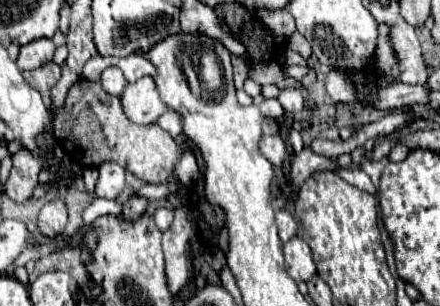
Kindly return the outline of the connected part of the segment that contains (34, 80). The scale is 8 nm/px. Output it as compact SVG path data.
M49 61L47 65L43 65L43 67L35 69L35 71L27 71L23 77L25 77L25 81L27 81L33 89L37 89L37 91L41 93L45 105L51 105L51 101L49 101L49 91L51 91L51 87L55 85L55 83L51 83L51 79L57 79L59 73L61 73L59 65L55 65L53 61Z

